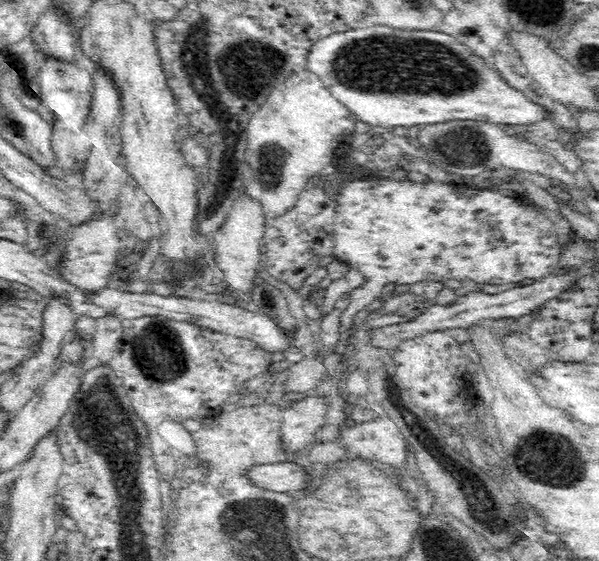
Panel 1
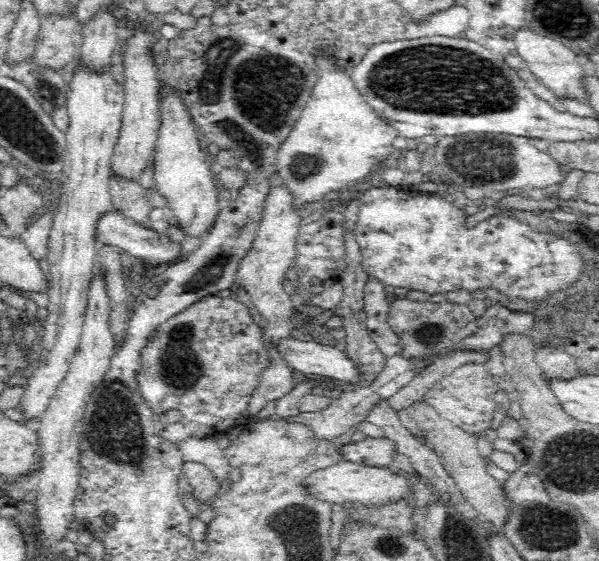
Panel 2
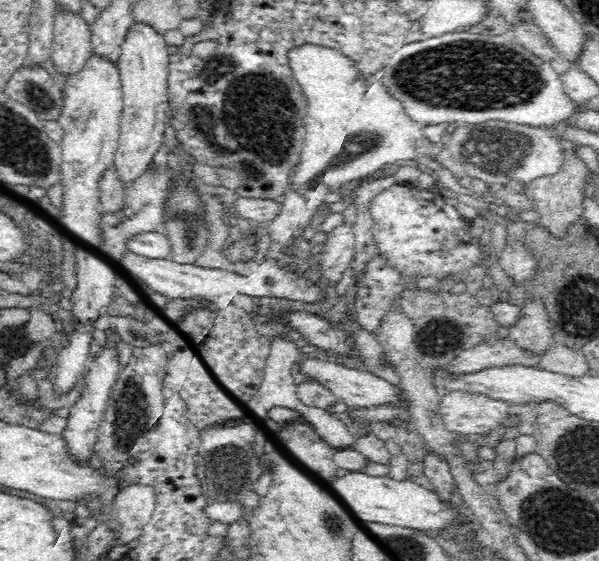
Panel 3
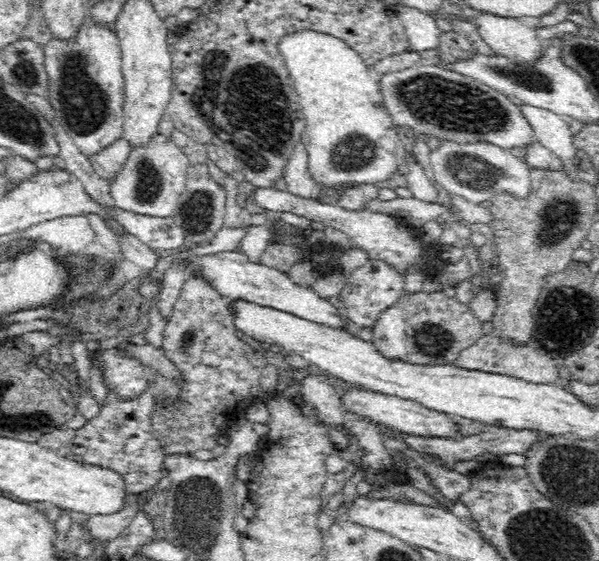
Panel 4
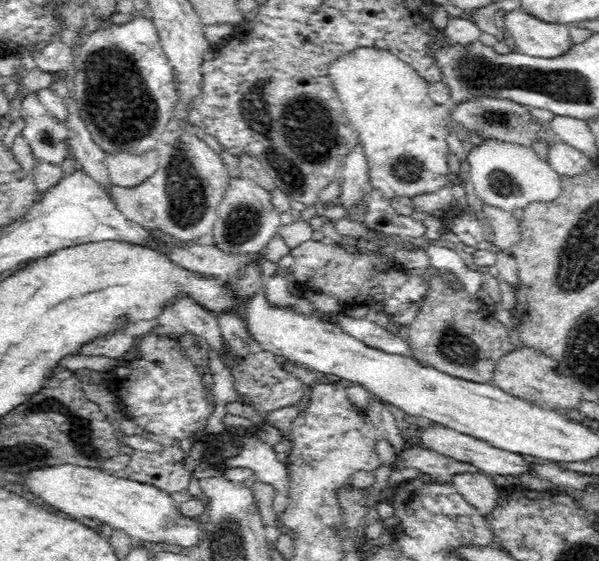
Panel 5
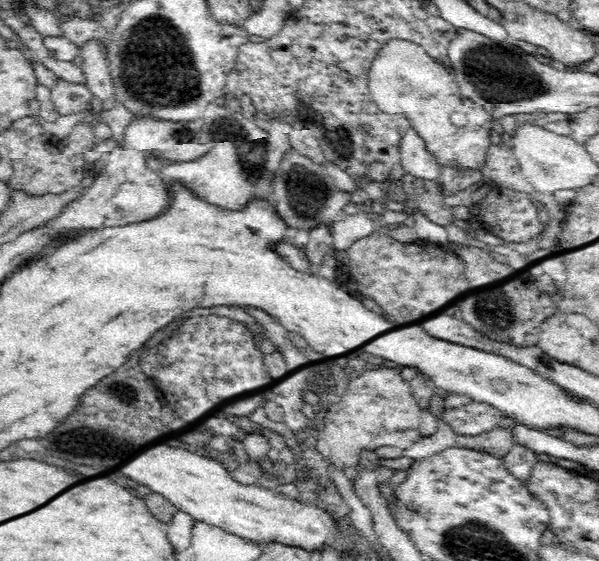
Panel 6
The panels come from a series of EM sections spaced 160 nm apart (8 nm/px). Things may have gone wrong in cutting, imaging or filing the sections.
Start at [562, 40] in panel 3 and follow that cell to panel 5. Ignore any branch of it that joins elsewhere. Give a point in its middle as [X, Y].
[532, 37]

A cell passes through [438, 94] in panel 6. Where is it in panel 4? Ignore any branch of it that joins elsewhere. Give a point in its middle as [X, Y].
[347, 138]

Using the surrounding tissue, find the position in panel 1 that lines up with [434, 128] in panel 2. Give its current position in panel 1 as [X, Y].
[418, 121]

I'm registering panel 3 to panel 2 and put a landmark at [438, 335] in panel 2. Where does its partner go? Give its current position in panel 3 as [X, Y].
[430, 337]

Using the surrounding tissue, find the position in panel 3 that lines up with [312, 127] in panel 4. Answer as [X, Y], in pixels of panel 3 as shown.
[329, 138]

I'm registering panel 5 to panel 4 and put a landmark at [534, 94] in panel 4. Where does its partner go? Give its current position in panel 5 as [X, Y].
[562, 99]

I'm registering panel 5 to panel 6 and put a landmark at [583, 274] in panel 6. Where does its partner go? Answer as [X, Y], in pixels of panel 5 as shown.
[550, 301]

